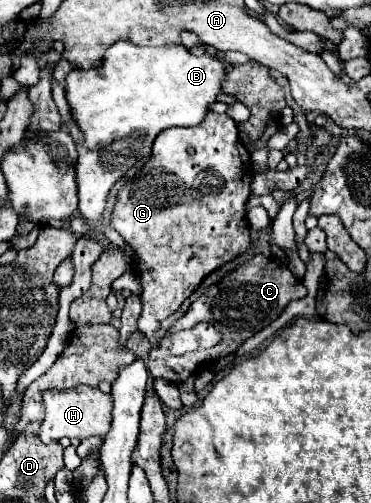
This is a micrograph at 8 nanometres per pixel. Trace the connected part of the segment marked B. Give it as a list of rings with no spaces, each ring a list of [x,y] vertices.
[[[132,41],[114,43],[100,69],[74,69],[66,77],[66,97],[78,127],[84,133],[84,143],[78,145],[76,181],[80,193],[80,213],[84,219],[102,221],[106,211],[106,199],[114,183],[142,157],[150,155],[156,135],[172,125],[194,127],[200,125],[210,111],[210,105],[222,95],[226,81],[226,61],[220,61],[218,51],[206,49],[202,55],[194,55],[188,47],[174,43],[162,47],[140,47]]]

